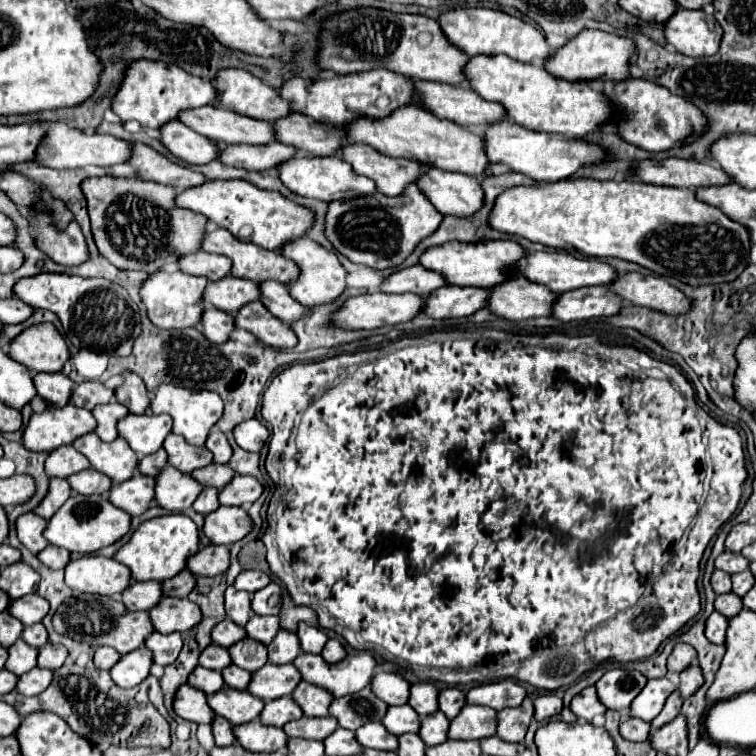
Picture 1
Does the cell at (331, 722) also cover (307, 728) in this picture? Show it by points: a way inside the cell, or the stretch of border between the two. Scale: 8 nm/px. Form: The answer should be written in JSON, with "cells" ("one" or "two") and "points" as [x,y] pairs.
{"cells":"one","points":[[324,731]]}

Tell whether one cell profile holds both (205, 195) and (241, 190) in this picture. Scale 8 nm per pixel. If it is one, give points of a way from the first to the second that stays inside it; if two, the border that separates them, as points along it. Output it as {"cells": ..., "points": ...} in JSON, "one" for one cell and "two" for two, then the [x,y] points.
{"cells":"one","points":[[229,200],[235,190]]}

